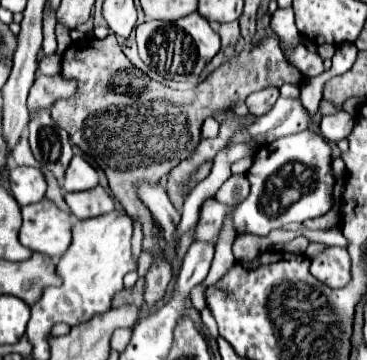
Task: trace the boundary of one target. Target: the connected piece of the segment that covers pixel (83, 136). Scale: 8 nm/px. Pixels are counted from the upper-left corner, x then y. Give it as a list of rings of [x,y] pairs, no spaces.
[[[109,34],[103,40],[83,38],[73,42],[63,54],[65,76],[77,78],[77,92],[71,98],[57,100],[51,108],[51,118],[57,126],[65,128],[71,142],[83,150],[85,156],[97,162],[109,180],[109,188],[129,216],[139,216],[143,222],[143,250],[149,250],[157,262],[147,272],[145,302],[155,306],[167,292],[171,282],[171,264],[161,256],[159,234],[151,212],[135,194],[137,180],[157,182],[167,174],[173,164],[185,160],[201,140],[201,124],[207,116],[219,110],[229,110],[251,92],[267,86],[281,88],[285,82],[299,84],[303,74],[291,66],[279,46],[279,40],[263,38],[249,52],[243,50],[237,58],[225,62],[219,70],[209,74],[199,86],[191,90],[173,90],[143,74],[123,54],[117,38]]]

